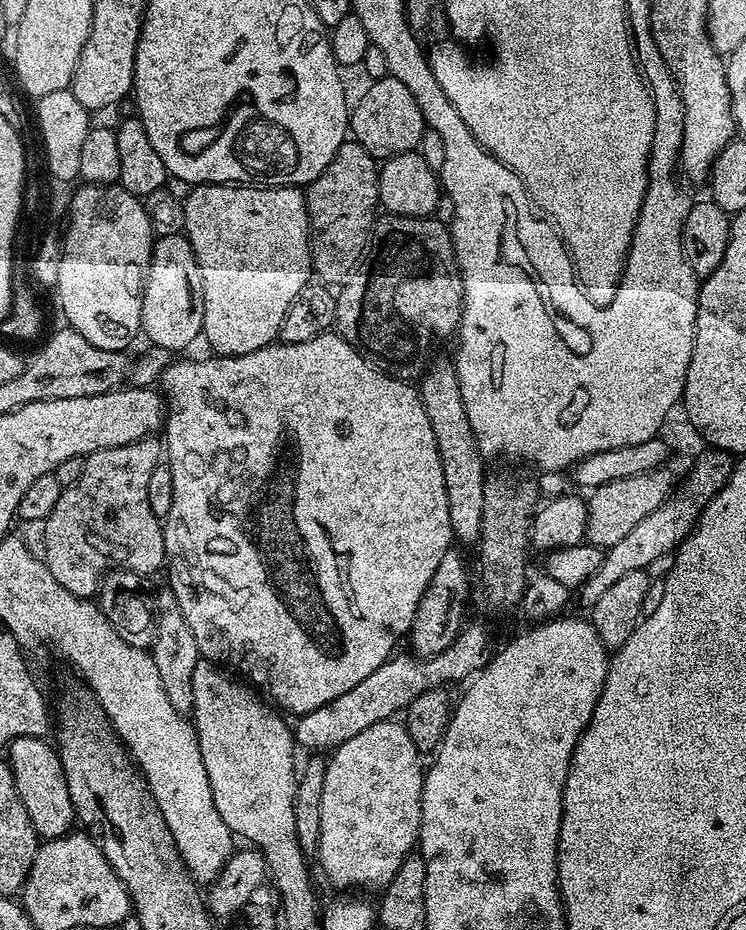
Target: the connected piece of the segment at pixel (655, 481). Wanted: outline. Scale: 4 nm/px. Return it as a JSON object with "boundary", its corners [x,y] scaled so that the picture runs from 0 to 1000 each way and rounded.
{"boundary":[[[894,502],[878,503],[866,510],[850,510],[850,514],[828,514],[828,518],[808,520],[792,526],[787,534],[788,544],[788,571],[786,573],[787,584],[799,586],[806,591],[822,589],[866,553],[877,553],[882,544],[894,538],[903,528],[903,516],[895,509]]]}

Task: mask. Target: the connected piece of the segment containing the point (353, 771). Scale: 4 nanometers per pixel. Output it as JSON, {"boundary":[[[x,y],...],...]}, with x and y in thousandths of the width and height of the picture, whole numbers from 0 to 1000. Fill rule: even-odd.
{"boundary":[[[527,772],[513,774],[491,785],[485,789],[475,789],[464,798],[458,798],[444,810],[445,814],[438,814],[437,825],[434,828],[434,840],[432,841],[432,897],[426,901],[424,911],[424,920],[429,925],[429,933],[434,937],[434,942],[450,955],[505,955],[513,957],[519,955],[520,949],[534,940],[534,931],[559,911],[563,902],[563,859],[568,848],[570,823],[563,823],[566,810],[558,804],[556,798],[550,794],[546,782],[540,777],[535,778],[535,773]]]}

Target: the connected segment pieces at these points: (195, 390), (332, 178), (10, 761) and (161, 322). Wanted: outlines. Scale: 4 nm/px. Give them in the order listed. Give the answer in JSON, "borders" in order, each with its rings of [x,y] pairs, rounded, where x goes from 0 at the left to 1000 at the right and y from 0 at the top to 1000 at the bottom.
{"borders":[[[[453,359],[422,361],[416,363],[416,368],[394,368],[393,370],[366,368],[358,370],[351,376],[340,376],[335,381],[295,383],[284,386],[290,387],[241,387],[237,391],[227,390],[212,408],[213,420],[223,431],[223,451],[217,457],[217,473],[223,478],[223,498],[228,501],[228,510],[233,510],[233,541],[228,544],[228,553],[223,553],[217,561],[223,616],[225,615],[223,628],[229,632],[249,665],[249,673],[255,673],[255,682],[260,682],[260,690],[265,690],[269,706],[284,711],[291,716],[307,714],[308,717],[318,718],[323,724],[316,723],[328,732],[342,737],[366,758],[374,759],[382,767],[393,766],[393,771],[401,772],[412,766],[426,763],[426,759],[437,759],[437,755],[448,755],[453,746],[464,746],[464,742],[496,729],[496,725],[501,725],[501,720],[507,720],[507,716],[512,716],[527,704],[525,696],[540,684],[543,687],[551,681],[552,671],[558,668],[560,649],[568,635],[576,630],[576,622],[582,622],[582,613],[587,613],[587,604],[592,604],[592,596],[602,594],[609,585],[603,566],[603,544],[598,538],[598,514],[592,514],[587,475],[582,475],[582,462],[576,459],[576,449],[571,449],[571,441],[566,437],[562,420],[551,412],[534,409],[529,404],[521,404],[520,401],[509,399],[497,387],[492,387],[479,374],[469,372]]],[[[462,149],[461,155],[453,157],[453,166],[442,170],[442,178],[412,199],[410,214],[422,300],[436,308],[454,308],[483,283],[511,223],[509,182],[504,169],[479,151]]],[[[23,791],[9,805],[8,820],[16,825],[29,867],[35,867],[35,875],[40,875],[40,884],[50,900],[71,903],[98,894],[102,872],[88,843],[88,832],[83,828],[79,808],[68,799],[64,801],[64,798],[52,791]]],[[[216,253],[204,263],[204,276],[198,283],[198,291],[193,298],[193,319],[190,320],[190,342],[188,356],[192,365],[198,365],[210,375],[221,380],[236,378],[240,374],[252,374],[264,365],[269,365],[273,356],[273,317],[265,282],[260,277],[260,269],[251,254]]]]}

